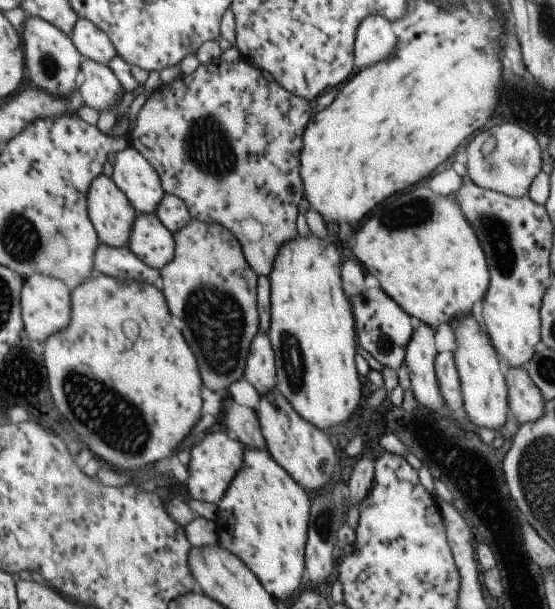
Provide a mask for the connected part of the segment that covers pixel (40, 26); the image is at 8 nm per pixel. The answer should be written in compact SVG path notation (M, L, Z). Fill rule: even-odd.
M29 16L23 26L24 54L27 56L29 80L32 78L34 85L52 92L53 95L68 97L74 90L78 90L82 77L82 54L76 48L71 36L68 36L52 21L44 17Z

